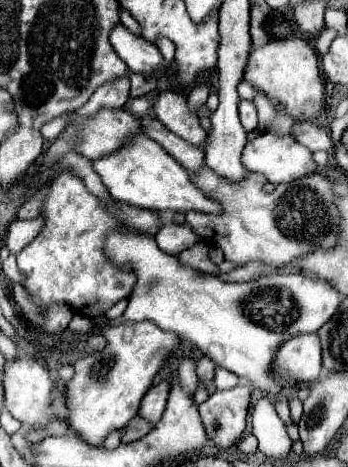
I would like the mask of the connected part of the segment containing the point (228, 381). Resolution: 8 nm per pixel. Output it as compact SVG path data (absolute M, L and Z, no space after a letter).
M216 368L214 372L214 386L216 390L226 390L226 388L234 388L238 384L238 376L232 374L230 370L224 370L224 368Z

